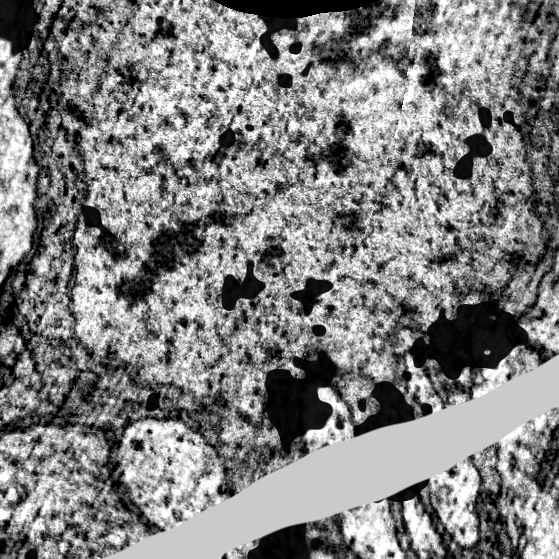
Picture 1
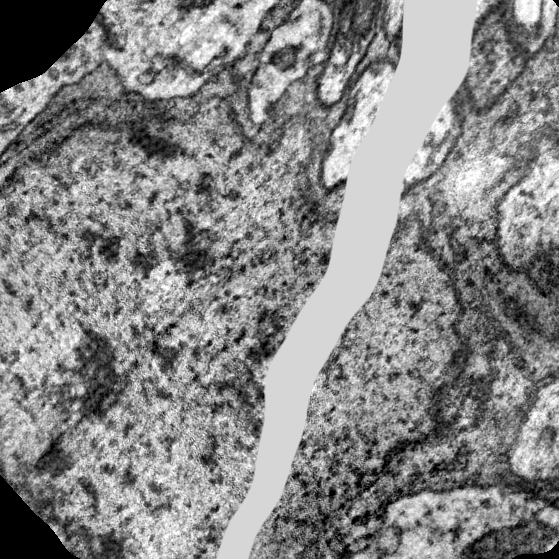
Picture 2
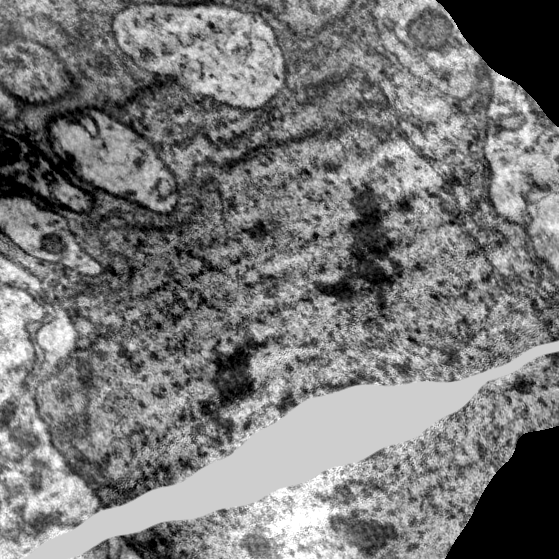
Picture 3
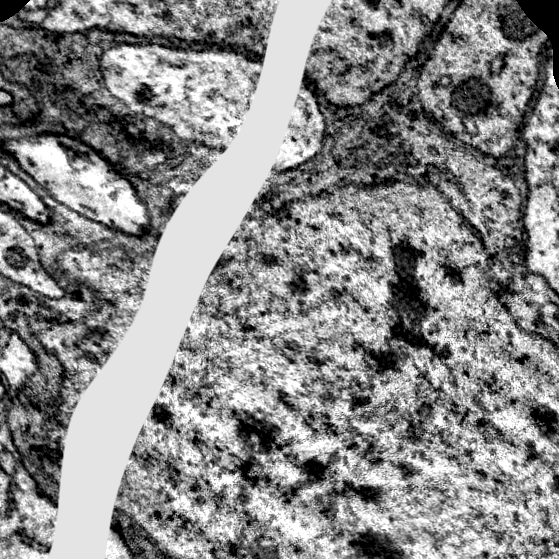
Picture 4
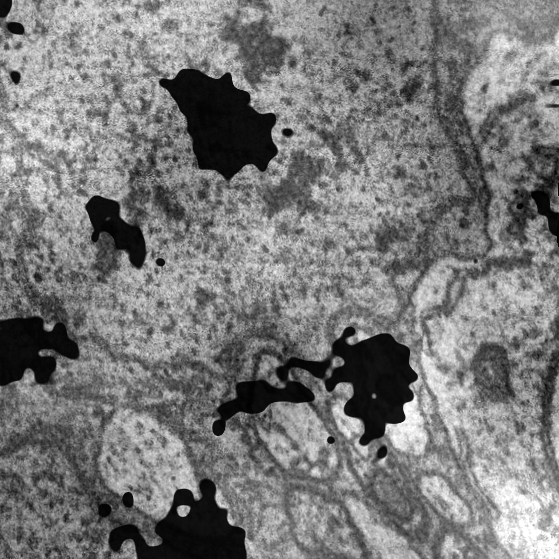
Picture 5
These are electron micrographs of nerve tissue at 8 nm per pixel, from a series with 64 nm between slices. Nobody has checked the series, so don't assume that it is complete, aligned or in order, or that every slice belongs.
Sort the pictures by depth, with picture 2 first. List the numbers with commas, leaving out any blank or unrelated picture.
2, 5, 3, 4, 1

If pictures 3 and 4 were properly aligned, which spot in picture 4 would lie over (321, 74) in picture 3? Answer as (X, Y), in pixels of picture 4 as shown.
(362, 138)

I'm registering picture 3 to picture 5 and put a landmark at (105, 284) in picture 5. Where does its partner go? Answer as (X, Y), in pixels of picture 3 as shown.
(354, 198)

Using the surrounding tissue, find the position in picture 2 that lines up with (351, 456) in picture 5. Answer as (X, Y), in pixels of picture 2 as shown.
(364, 46)

